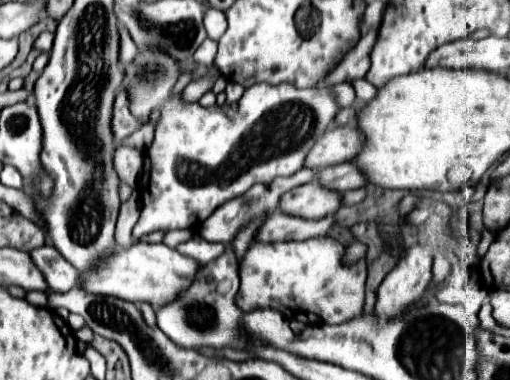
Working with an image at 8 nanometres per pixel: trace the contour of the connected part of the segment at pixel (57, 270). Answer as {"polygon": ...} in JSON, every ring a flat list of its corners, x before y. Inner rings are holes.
{"polygon":[[42,245,34,251,30,251,30,257,32,257,34,265,42,271,42,275,52,291,66,293,76,285,78,271,52,245]]}

